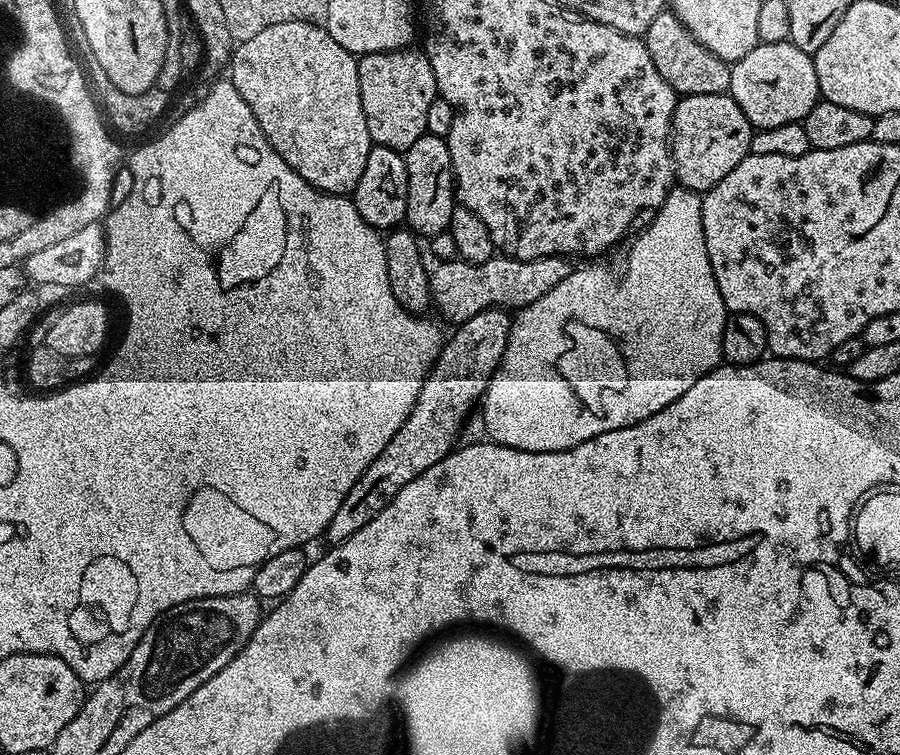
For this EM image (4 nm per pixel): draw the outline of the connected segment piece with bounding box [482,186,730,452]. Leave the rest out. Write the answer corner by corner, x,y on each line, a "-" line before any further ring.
673,186
668,197
660,208
655,209
648,229
628,248
628,261
624,264
624,277
616,288
616,272
612,268
580,268
577,267
555,292
542,294
538,302
527,304
515,313
512,321
512,333
506,346
506,354
500,360
500,367
492,376
488,388
482,397
484,408
484,428
488,431
487,439
493,444
501,444
514,450
527,452
561,452
574,446
582,446
582,442
590,442
590,438
598,438
598,434
606,434
610,430
622,430
626,426
634,426
670,406
698,378
721,367
722,334
729,318
728,307
722,302
722,294
718,294
718,282
714,282
714,270
710,266
710,254
706,254
706,238
702,230
702,196
688,188

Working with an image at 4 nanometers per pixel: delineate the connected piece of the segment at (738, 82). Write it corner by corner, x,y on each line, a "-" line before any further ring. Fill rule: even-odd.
788,40
773,44
757,44
750,54
731,65
728,92
742,106
742,114
752,123
753,129
773,128
799,124
821,99
815,59
798,50

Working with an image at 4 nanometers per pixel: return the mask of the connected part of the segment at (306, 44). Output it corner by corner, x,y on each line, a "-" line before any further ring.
300,21
278,22
277,25
268,26
266,30
259,31
254,38
237,43
232,49
230,79
234,90
238,90
238,94
242,94
242,99
245,100
246,106
250,106
258,126
262,126
262,134
266,134
266,138
274,146
274,150
278,150
280,157
299,176
306,178
306,182
310,186
314,186
319,192
332,192
336,196
348,196
356,191
358,178
362,178
362,170
366,170
366,158
374,147
370,138
370,130
366,130
366,114
362,114
362,94
358,86
358,60
355,55
334,42
334,38
330,36
324,26

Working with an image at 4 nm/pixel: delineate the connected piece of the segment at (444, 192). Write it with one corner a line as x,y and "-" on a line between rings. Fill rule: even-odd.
425,134
403,153
403,157
408,175
407,227
420,238
431,238
439,232
447,232
452,212
458,207
456,176
452,172
447,139

